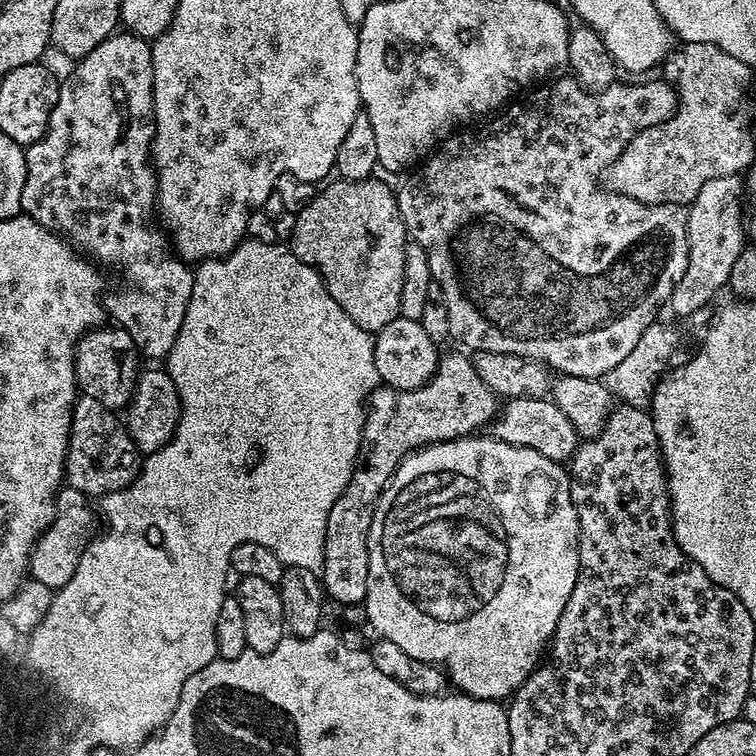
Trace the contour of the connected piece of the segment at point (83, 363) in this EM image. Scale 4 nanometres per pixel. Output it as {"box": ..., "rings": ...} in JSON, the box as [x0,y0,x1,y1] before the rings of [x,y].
{"box":[74,326,142,410],"rings":[[[101,326],[91,332],[85,332],[77,342],[76,361],[74,362],[76,387],[83,395],[102,402],[102,406],[113,410],[124,410],[131,401],[132,393],[136,391],[136,377],[142,371],[142,360],[134,346],[134,338],[130,338],[130,334],[126,334],[126,330],[122,330],[118,326],[108,327]]]}

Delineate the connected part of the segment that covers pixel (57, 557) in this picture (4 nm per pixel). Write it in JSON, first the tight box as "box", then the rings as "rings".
{"box":[28,487,98,590],"rings":[[[61,487],[56,494],[56,513],[52,515],[52,521],[48,523],[44,533],[36,538],[36,545],[28,557],[31,579],[42,582],[53,590],[66,586],[78,566],[78,558],[84,552],[84,547],[92,541],[97,528],[98,516],[93,501],[78,490]]]}

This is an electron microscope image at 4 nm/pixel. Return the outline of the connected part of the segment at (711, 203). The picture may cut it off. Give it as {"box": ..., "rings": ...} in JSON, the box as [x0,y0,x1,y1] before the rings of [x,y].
{"box":[667,175,746,316],"rings":[[[739,175],[714,178],[698,190],[696,199],[688,208],[688,265],[686,274],[674,286],[667,307],[676,316],[692,316],[699,308],[704,308],[720,291],[726,288],[731,278],[734,262],[746,247],[746,212],[742,207],[742,180]]]}

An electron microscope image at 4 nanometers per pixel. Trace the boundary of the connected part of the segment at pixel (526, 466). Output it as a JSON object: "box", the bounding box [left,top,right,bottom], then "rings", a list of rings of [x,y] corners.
{"box":[363,434,580,701],"rings":[[[488,434],[461,436],[459,440],[427,444],[425,448],[410,453],[385,486],[376,504],[368,535],[368,585],[363,605],[368,624],[377,632],[377,637],[394,642],[394,646],[406,650],[410,658],[439,666],[450,684],[456,687],[453,689],[463,695],[479,700],[503,701],[523,686],[524,680],[541,663],[558,626],[558,618],[562,618],[562,610],[566,610],[566,602],[570,602],[570,590],[574,590],[579,565],[580,523],[572,501],[572,481],[565,465],[538,454],[538,450],[493,440]]]}

